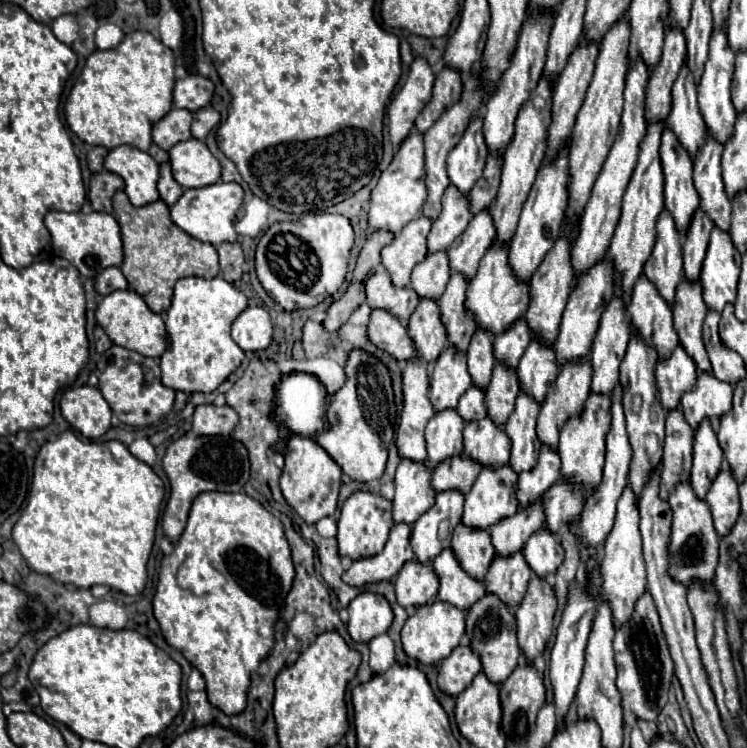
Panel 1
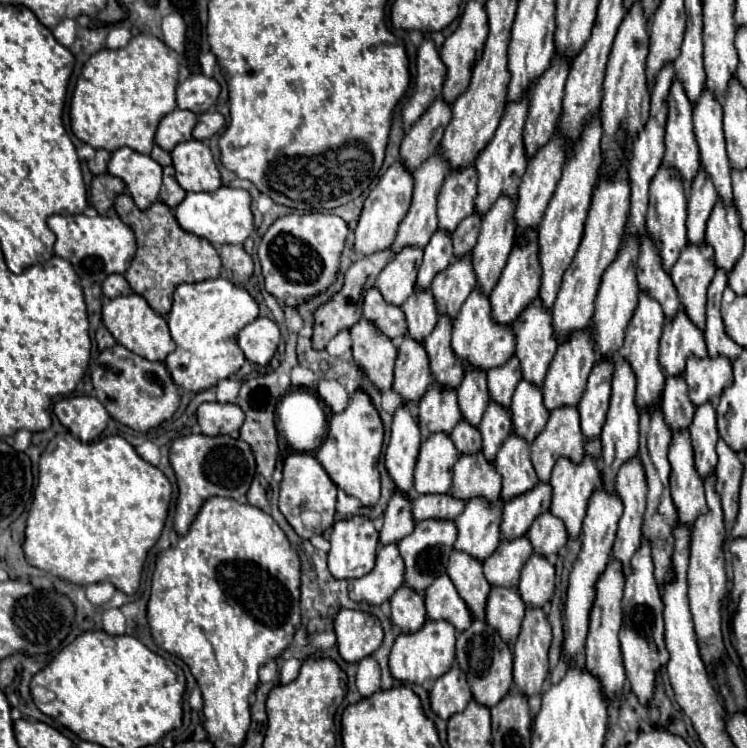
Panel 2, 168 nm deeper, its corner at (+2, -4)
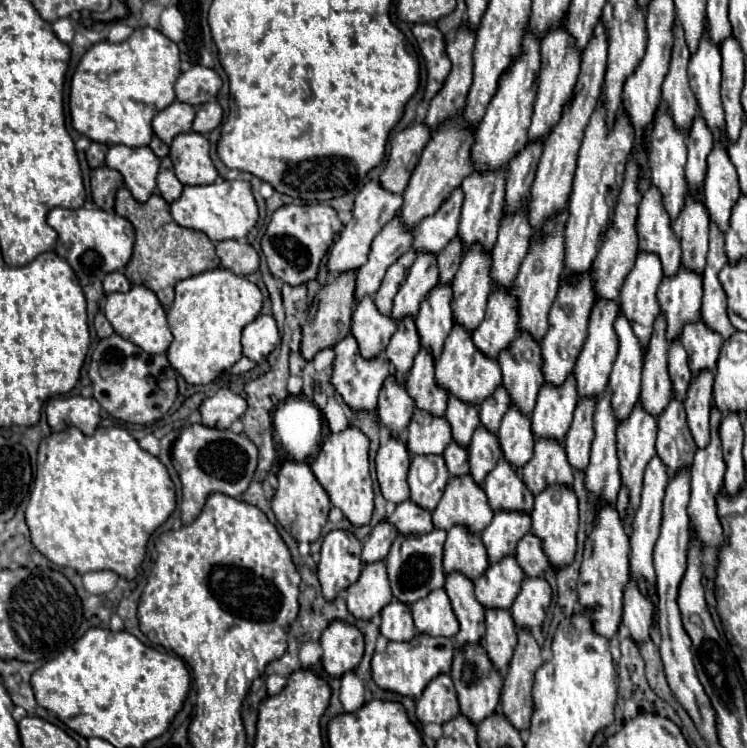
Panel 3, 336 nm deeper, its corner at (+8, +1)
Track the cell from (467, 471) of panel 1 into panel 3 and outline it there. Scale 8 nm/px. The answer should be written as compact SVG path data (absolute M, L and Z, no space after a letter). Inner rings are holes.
M412 501L400 503L396 511L386 517L386 521L396 525L398 533L430 533L434 529L432 513L414 505Z

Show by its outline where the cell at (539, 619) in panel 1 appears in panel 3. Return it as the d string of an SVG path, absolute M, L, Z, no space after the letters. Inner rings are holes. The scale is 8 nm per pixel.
M518 629L518 645L510 667L504 675L502 687L502 715L518 729L524 731L530 725L532 717L532 685L534 673L542 665L540 649L532 635L524 629Z

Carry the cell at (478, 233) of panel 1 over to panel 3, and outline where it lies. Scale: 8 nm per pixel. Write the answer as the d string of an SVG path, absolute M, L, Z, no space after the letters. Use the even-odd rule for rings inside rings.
M438 285L420 305L420 313L416 317L420 345L426 347L434 359L440 357L440 349L454 325L450 303L452 303L452 289L448 285Z

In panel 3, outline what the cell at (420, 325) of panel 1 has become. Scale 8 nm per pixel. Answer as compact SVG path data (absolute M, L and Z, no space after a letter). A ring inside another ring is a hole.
M390 375L380 391L378 399L378 423L384 425L392 437L402 437L414 413L412 397L408 397L406 389L396 383L394 375Z

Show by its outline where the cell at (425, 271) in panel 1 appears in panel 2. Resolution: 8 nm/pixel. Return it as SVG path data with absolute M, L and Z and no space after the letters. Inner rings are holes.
M416 290L404 304L402 310L408 320L408 334L414 340L424 340L436 326L438 310L430 290Z

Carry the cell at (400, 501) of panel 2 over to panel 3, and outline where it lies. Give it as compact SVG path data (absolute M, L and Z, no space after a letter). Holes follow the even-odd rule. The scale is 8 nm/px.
M386 521L378 523L374 527L374 531L370 533L370 537L364 541L364 549L360 555L362 563L368 565L372 561L384 561L392 541L396 539L396 535L398 535L398 531L390 523L386 523Z

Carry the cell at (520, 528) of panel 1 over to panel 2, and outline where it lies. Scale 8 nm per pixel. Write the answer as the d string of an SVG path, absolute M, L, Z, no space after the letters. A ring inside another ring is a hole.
M526 534L512 540L500 540L494 554L484 562L484 576L490 586L516 586L520 570L532 552L534 548Z

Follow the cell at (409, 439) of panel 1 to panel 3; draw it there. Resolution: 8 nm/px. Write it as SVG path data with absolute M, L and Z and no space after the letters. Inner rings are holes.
M390 437L388 443L382 445L376 455L376 475L380 491L386 501L398 505L410 497L410 489L406 483L408 467L410 467L410 453L404 441Z

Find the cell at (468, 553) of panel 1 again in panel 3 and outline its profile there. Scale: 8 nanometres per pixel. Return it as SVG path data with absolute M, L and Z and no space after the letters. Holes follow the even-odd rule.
M450 573L444 585L460 631L454 635L454 645L464 645L464 641L482 641L484 637L484 607L476 601L474 583L460 573Z

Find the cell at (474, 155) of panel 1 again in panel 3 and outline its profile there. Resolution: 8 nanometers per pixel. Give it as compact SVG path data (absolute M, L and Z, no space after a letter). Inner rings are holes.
M456 189L432 217L420 221L420 225L414 229L414 241L412 241L414 253L438 255L458 235L462 201L464 193L462 189Z

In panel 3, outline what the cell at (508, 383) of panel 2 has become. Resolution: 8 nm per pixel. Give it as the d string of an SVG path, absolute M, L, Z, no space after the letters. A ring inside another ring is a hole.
M500 385L492 397L488 397L482 405L480 405L480 425L484 429L488 429L490 433L496 433L500 427L500 421L504 417L504 413L510 407L510 397L506 393L506 389Z

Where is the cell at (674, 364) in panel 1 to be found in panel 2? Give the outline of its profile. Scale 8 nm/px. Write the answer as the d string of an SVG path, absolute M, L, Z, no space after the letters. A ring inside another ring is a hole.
M680 310L672 322L664 324L658 356L664 374L668 378L672 378L674 374L684 374L686 358L690 358L690 354L704 358L708 352L702 332L690 322L684 310Z

